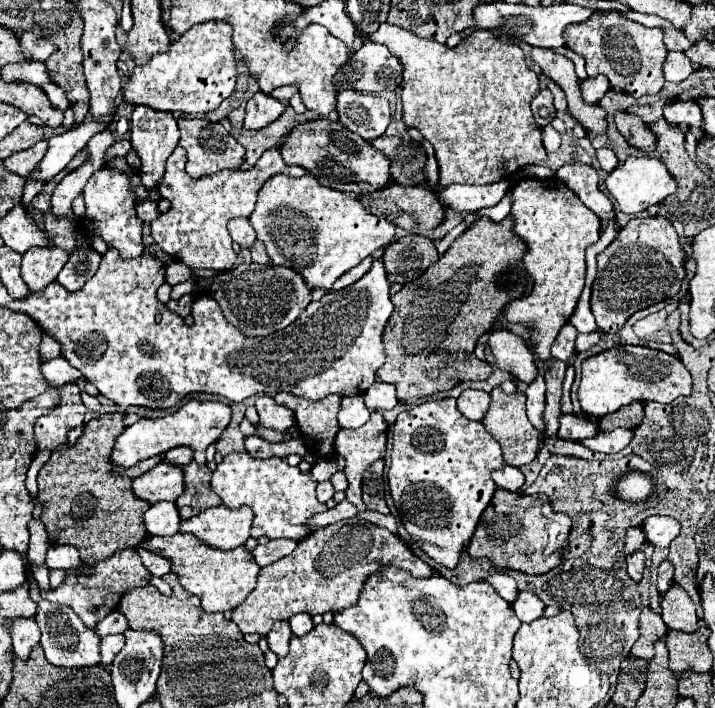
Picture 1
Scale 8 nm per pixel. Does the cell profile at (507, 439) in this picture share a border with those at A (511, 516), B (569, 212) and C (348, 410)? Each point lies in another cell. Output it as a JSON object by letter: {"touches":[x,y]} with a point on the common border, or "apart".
{"A":"apart","B":{"touches":[528,417]},"C":"apart"}

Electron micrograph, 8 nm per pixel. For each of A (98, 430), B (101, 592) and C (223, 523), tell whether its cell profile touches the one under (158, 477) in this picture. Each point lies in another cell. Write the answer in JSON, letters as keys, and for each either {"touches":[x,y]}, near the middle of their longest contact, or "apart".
{"A":{"touches":[139,476]},"B":"apart","C":"apart"}

